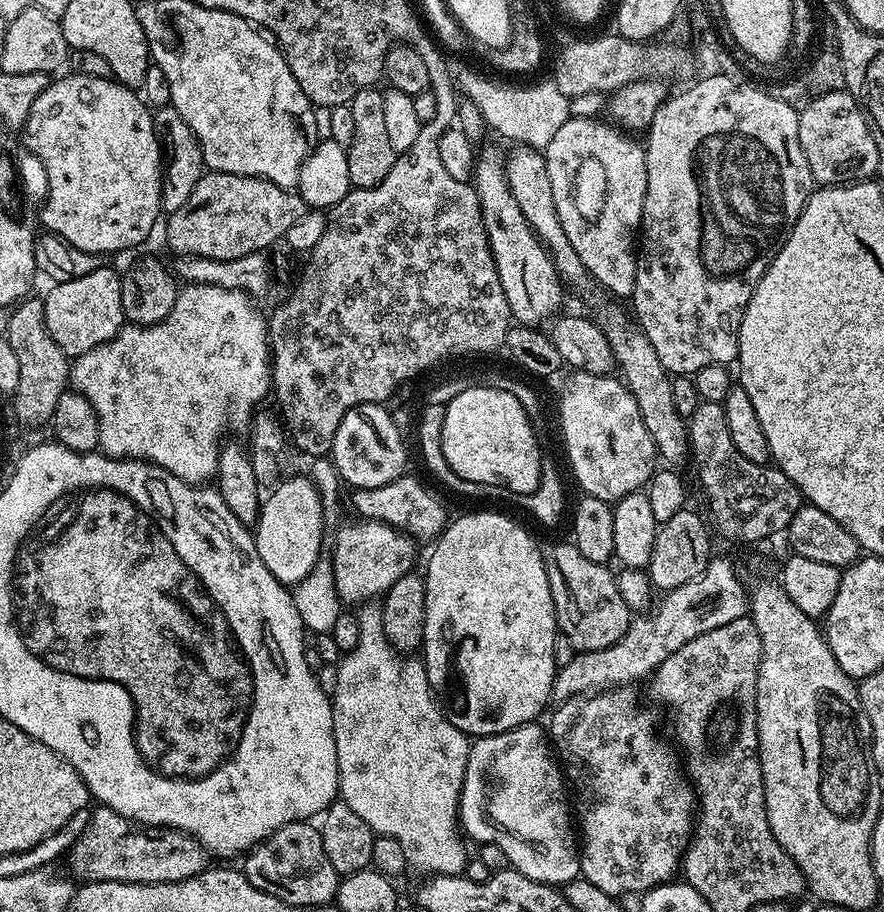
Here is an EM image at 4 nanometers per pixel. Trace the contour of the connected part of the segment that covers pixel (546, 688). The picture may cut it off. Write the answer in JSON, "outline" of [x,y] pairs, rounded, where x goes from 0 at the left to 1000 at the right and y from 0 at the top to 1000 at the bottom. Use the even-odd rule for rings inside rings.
{"outline":[[[529,561],[526,566],[520,566],[515,570],[516,567],[488,598],[490,601],[489,611],[484,614],[484,627],[479,628],[482,643],[482,682],[480,683],[477,723],[484,740],[484,749],[490,755],[507,754],[508,761],[511,762],[511,769],[505,772],[511,794],[518,796],[518,800],[523,800],[526,807],[542,809],[568,805],[578,798],[588,798],[593,794],[603,793],[607,788],[606,784],[619,774],[620,768],[626,766],[624,750],[629,746],[631,736],[631,723],[629,724],[631,690],[627,656],[622,651],[622,638],[615,620],[617,606],[613,601],[611,605],[605,590],[586,571],[578,570],[577,567],[569,566],[566,561]]]}

